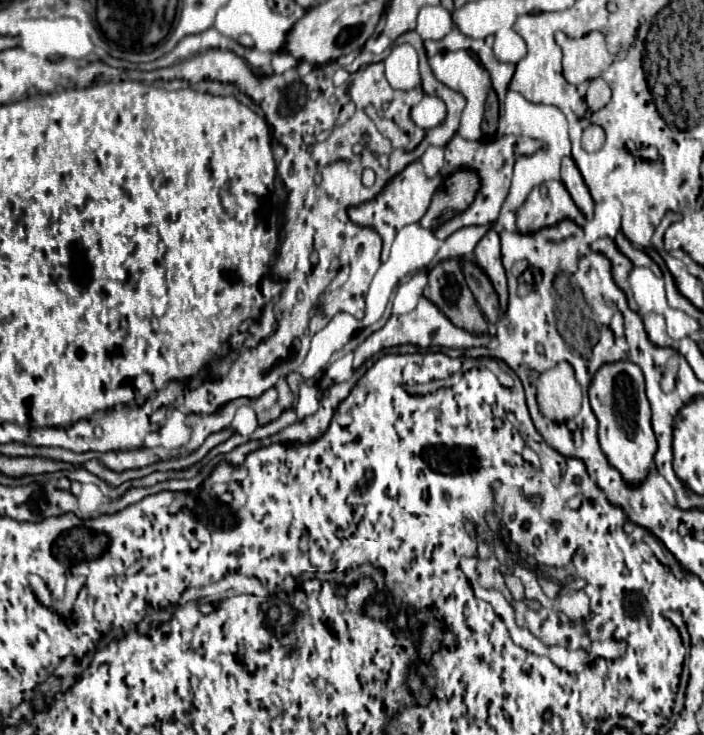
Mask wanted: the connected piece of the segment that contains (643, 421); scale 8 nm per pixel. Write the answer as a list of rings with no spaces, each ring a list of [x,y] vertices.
[[[631,361],[603,363],[589,385],[589,401],[599,421],[599,443],[603,453],[609,463],[621,471],[625,481],[637,485],[651,471],[653,455],[657,451],[641,369]]]

